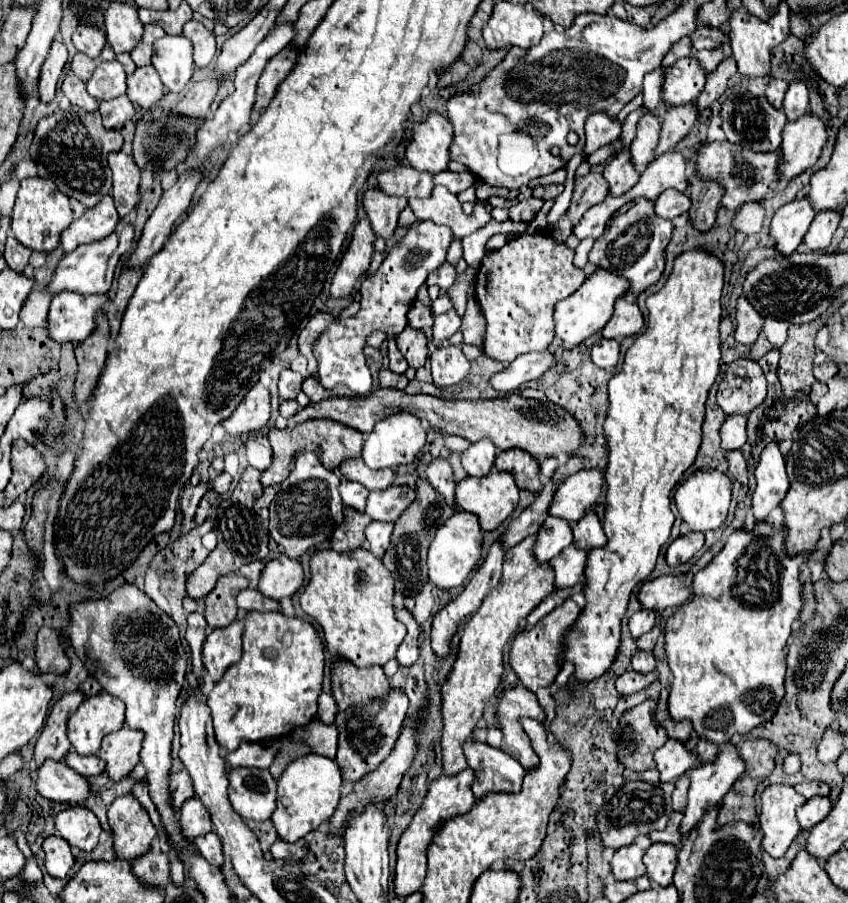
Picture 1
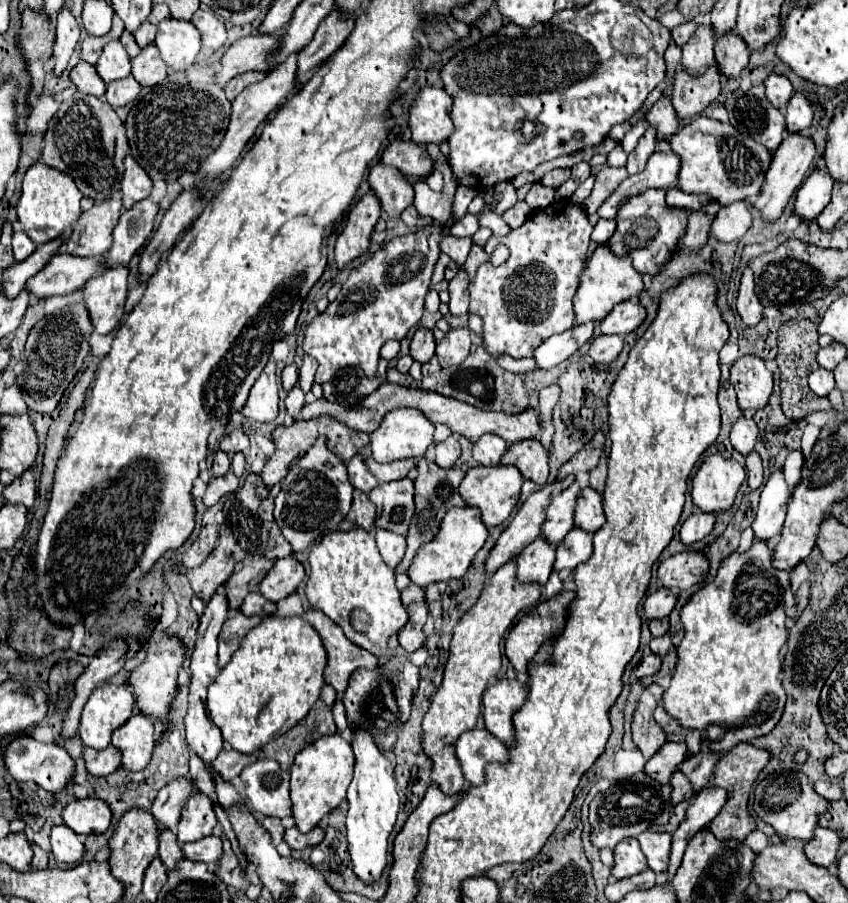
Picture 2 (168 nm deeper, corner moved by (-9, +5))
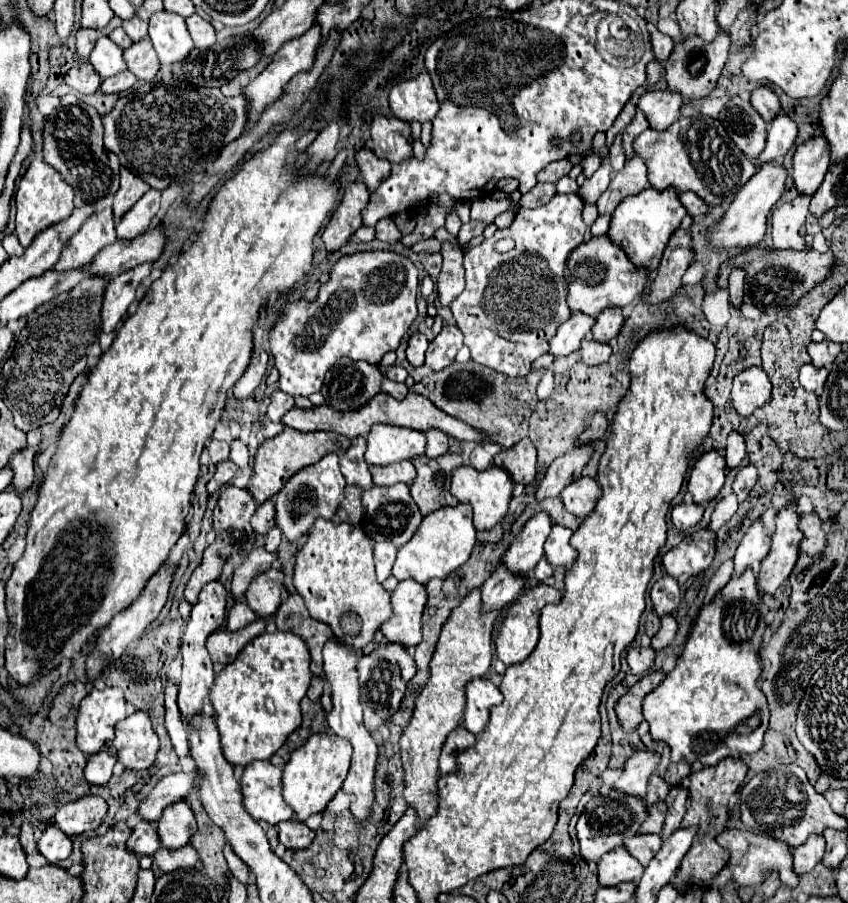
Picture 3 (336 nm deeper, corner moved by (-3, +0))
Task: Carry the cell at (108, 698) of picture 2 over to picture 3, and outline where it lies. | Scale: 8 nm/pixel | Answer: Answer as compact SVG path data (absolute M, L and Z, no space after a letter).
M92 687L80 703L76 719L76 743L86 755L98 753L114 737L114 725L126 719L126 699L118 687Z

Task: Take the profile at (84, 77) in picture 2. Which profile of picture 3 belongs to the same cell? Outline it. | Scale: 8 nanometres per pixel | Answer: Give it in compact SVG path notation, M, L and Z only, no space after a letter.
M82 61L82 63L74 65L74 67L66 73L64 81L66 81L72 89L76 89L78 93L82 93L82 95L94 95L94 93L100 89L100 83L102 83L100 75L94 71L94 67L92 67L88 61Z

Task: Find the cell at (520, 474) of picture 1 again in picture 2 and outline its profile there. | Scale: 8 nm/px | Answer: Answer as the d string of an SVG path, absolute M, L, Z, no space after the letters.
M536 438L510 444L500 462L516 466L526 480L540 486L548 482L548 450Z

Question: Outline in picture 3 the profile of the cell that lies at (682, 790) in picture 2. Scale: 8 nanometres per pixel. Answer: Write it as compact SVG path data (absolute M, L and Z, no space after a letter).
M654 773L654 775L650 777L650 791L648 791L648 795L644 797L644 799L646 799L646 805L658 803L658 801L666 801L668 791L670 791L670 783L668 783L666 779L662 779L658 773Z

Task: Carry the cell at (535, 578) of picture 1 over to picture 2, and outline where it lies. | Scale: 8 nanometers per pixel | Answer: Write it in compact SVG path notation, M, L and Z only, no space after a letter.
M506 562L504 566L500 566L500 570L496 570L496 574L492 574L488 584L482 588L476 604L454 626L444 680L438 686L422 722L422 746L424 754L432 758L432 782L438 784L438 788L446 796L456 796L466 786L460 764L454 756L454 744L462 732L476 726L482 714L482 694L502 666L500 640L512 626L518 612L534 606L538 598L540 586L520 584L516 580L516 566L512 562Z

